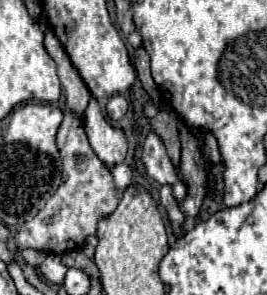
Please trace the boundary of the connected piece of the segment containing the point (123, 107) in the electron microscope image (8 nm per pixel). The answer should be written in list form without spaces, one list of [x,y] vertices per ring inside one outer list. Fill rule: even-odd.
[[[112,95],[106,105],[106,115],[110,121],[122,119],[122,115],[128,111],[128,101],[122,95]]]

